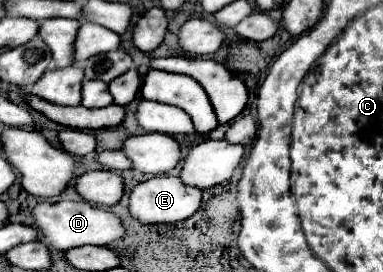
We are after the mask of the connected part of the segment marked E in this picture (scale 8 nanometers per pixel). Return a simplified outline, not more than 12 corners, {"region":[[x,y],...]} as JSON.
{"region":[[153,177],[129,197],[141,223],[191,217],[203,191],[179,177]]}

